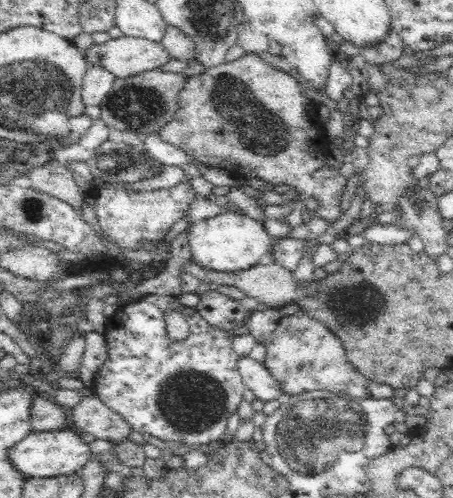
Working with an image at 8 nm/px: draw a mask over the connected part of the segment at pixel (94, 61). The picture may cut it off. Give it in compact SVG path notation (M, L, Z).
M122 37L112 38L105 44L93 44L85 52L86 60L90 65L101 66L115 76L115 78L126 78L128 76L136 76L141 72L148 70L160 69L161 66L170 62L171 56L168 51L162 47L161 43L152 42L145 38Z

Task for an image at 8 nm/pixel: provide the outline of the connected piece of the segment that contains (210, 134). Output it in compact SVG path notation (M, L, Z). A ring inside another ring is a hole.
M244 53L237 60L191 75L178 93L177 101L179 109L174 118L159 132L164 142L181 148L188 156L210 168L225 168L237 178L253 175L274 186L294 186L304 196L316 198L318 217L328 222L338 219L347 181L338 169L325 165L329 141L316 111L318 104L290 73L274 67L256 54Z

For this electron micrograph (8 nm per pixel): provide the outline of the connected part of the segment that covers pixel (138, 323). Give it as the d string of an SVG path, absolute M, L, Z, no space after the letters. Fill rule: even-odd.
M148 294L138 300L121 305L105 323L104 338L108 358L94 380L94 394L108 408L117 412L132 430L148 432L160 440L208 444L219 441L226 430L226 420L242 402L244 390L238 361L241 357L233 349L233 331L224 331L208 324L194 308L183 306L177 297ZM176 309L186 316L191 333L188 339L174 342L165 338L163 311Z

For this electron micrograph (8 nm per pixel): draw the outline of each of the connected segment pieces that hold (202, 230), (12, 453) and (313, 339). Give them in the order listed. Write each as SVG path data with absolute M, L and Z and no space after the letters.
M223 210L212 218L195 222L189 232L192 261L200 267L217 272L237 272L264 262L269 247L273 244L260 221L233 210Z
M71 427L55 431L32 431L24 440L9 450L9 459L25 478L46 478L62 474L77 473L94 454L88 442Z
M302 310L288 316L263 342L266 358L263 365L282 385L286 397L324 391L358 399L390 399L394 389L386 384L374 384L366 379L346 356L343 344L320 322L310 319Z

